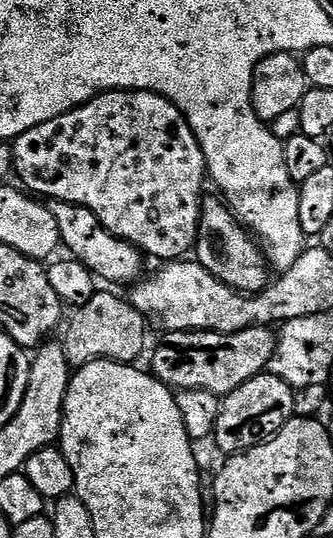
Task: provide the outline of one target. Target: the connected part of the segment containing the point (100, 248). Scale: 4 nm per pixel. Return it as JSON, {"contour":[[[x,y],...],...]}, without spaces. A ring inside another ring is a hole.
{"contour":[[[56,200],[50,205],[50,210],[53,218],[57,218],[61,244],[72,250],[75,259],[80,260],[100,281],[108,280],[111,284],[130,285],[144,275],[144,253],[127,241],[117,239],[89,209]]]}

